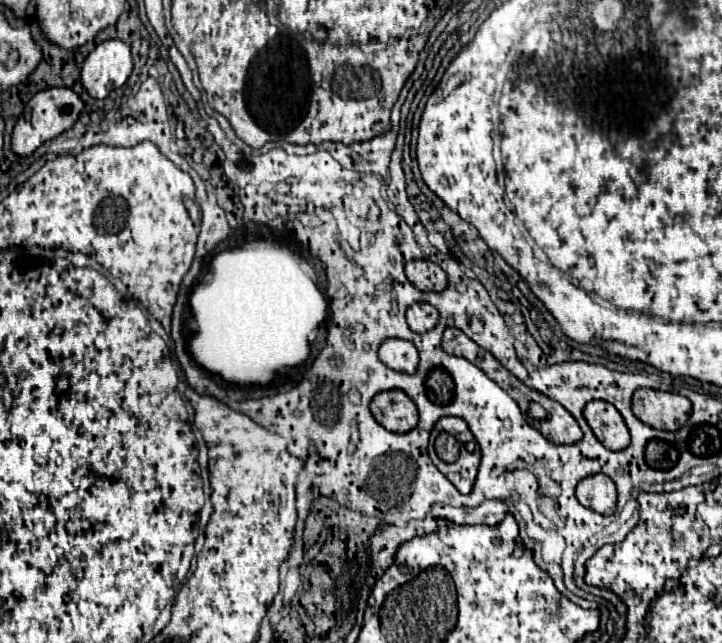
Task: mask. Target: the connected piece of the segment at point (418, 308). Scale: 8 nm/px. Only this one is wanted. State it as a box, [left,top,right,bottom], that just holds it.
[406,302,438,332]

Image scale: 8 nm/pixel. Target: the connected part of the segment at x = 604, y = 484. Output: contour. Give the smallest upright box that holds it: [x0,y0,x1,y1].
[576,474,616,514]

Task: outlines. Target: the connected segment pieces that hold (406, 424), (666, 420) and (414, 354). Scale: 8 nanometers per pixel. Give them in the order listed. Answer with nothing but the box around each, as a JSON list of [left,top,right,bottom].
[[370,390,418,434],[632,388,690,430],[378,338,418,374]]

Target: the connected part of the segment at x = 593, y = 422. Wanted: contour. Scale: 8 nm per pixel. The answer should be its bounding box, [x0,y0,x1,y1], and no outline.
[584,400,630,450]

